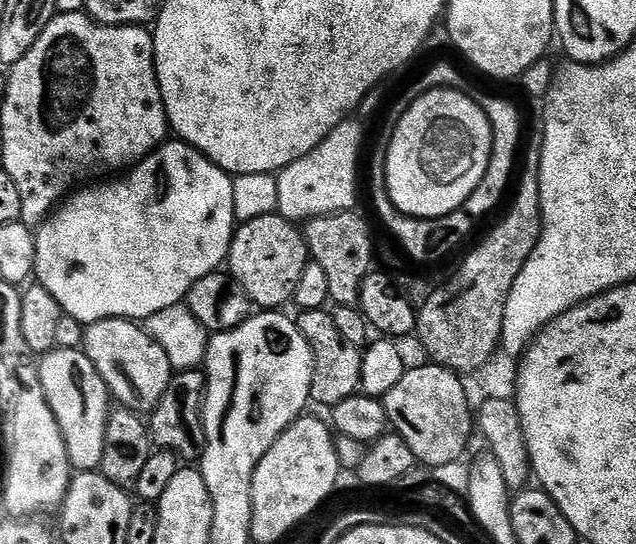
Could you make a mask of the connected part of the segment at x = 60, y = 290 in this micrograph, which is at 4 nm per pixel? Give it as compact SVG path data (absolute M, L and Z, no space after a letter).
M179 138L169 139L159 148L154 149L146 159L140 161L127 174L121 175L111 182L96 182L91 186L81 187L75 194L69 195L57 207L56 211L39 228L35 229L35 274L39 283L43 284L46 290L50 290L50 294L54 294L54 298L64 315L73 316L79 324L85 326L103 320L143 322L154 314L158 314L158 310L166 310L170 306L181 303L187 297L188 291L194 286L194 282L206 278L206 274L217 271L227 261L228 251L232 245L232 235L236 233L238 227L238 221L234 214L234 186L232 182L233 177L229 173L223 172L213 160L208 159L198 149L190 144L185 144Z

